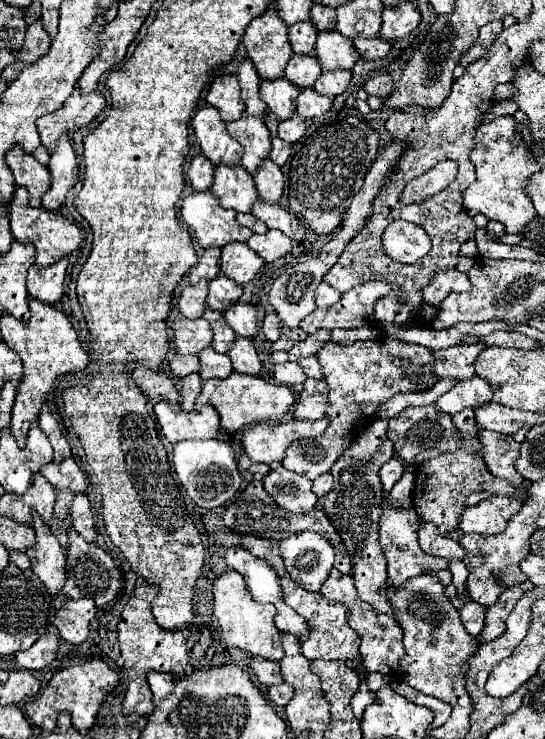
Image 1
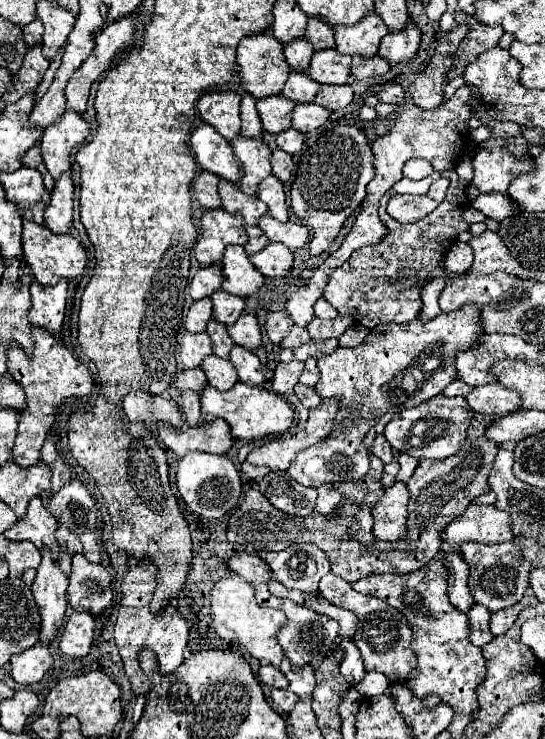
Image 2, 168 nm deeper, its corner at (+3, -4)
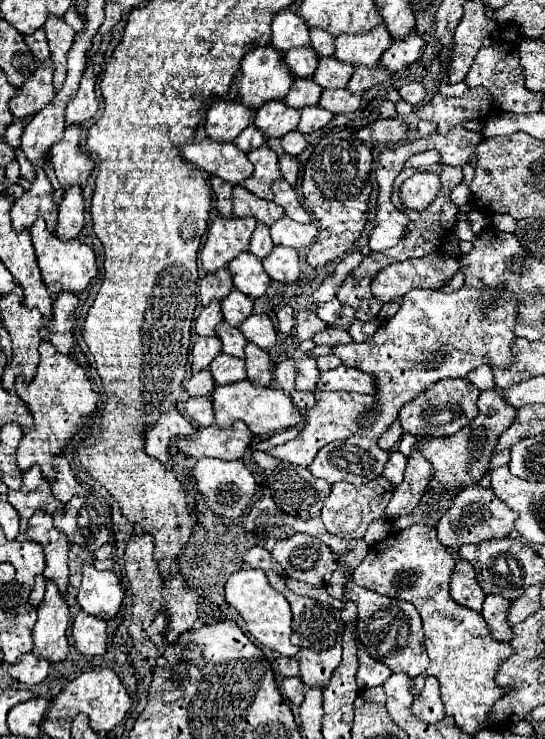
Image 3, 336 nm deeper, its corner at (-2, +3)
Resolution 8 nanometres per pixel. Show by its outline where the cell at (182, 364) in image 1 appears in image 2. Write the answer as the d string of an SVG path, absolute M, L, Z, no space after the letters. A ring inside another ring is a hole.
M194 367L194 369L186 369L186 371L178 371L174 377L174 383L180 391L186 391L186 389L202 391L206 387L206 375L200 367Z

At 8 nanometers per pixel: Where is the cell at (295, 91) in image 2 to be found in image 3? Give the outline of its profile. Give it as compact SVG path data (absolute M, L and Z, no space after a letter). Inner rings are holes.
M297 78L289 90L289 94L285 96L285 104L291 108L305 108L305 106L317 106L319 98L321 98L323 88L319 88L319 84L315 84L313 80L305 80L305 78Z

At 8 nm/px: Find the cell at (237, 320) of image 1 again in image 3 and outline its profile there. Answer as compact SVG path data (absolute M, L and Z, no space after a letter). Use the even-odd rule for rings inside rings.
M251 314L241 324L241 332L245 334L245 338L249 342L253 342L255 346L259 346L263 350L269 350L277 340L275 326L267 314Z

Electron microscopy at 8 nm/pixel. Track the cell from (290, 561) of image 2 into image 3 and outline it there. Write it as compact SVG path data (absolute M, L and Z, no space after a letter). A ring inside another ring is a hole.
M293 534L275 542L273 558L283 566L285 574L313 586L325 586L335 572L335 556L325 542L309 534Z

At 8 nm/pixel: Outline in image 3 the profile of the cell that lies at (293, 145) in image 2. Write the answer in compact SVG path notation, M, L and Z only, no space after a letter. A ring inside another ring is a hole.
M293 130L293 132L289 132L285 138L281 138L281 146L283 146L283 150L285 150L289 156L299 156L299 154L305 150L307 140L305 140L305 136L303 136L301 132Z

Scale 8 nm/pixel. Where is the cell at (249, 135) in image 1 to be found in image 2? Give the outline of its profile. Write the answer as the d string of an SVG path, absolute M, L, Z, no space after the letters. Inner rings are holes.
M234 137L230 141L234 155L244 167L244 177L240 179L240 189L248 195L254 195L258 183L272 173L270 167L270 149L262 139L248 139L248 137Z

